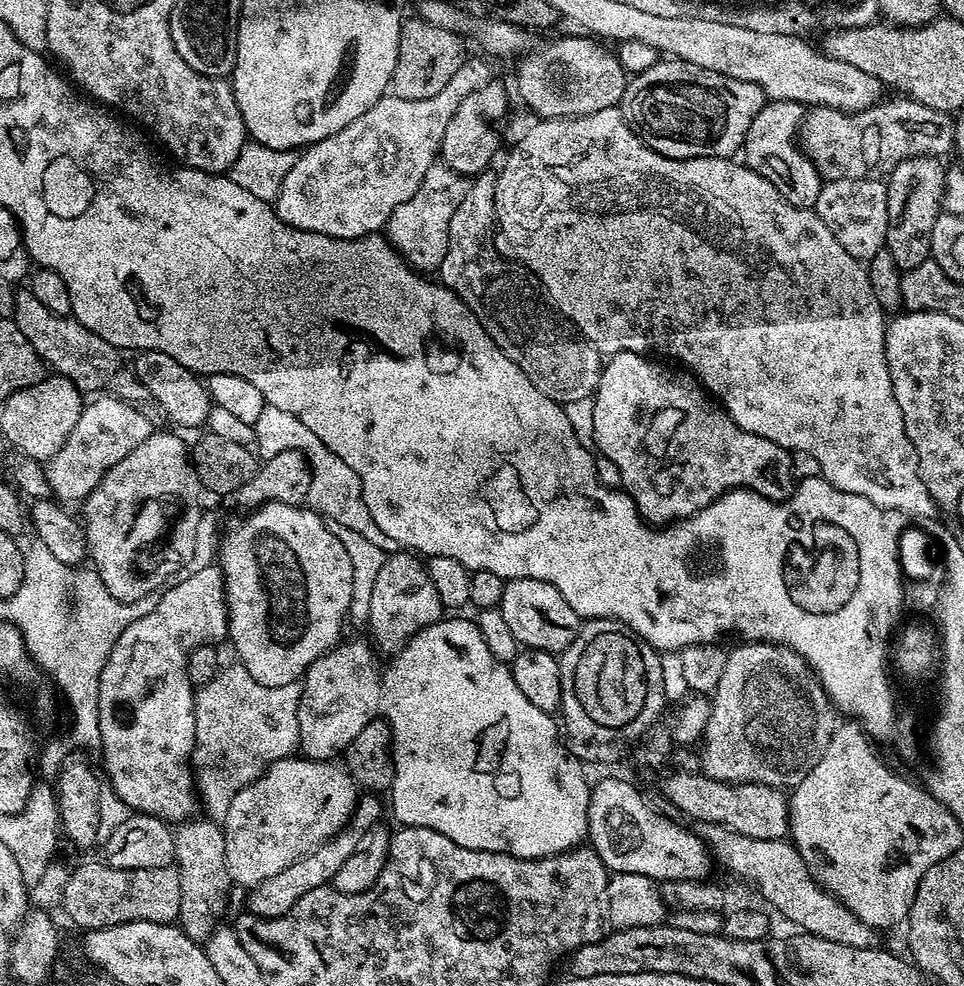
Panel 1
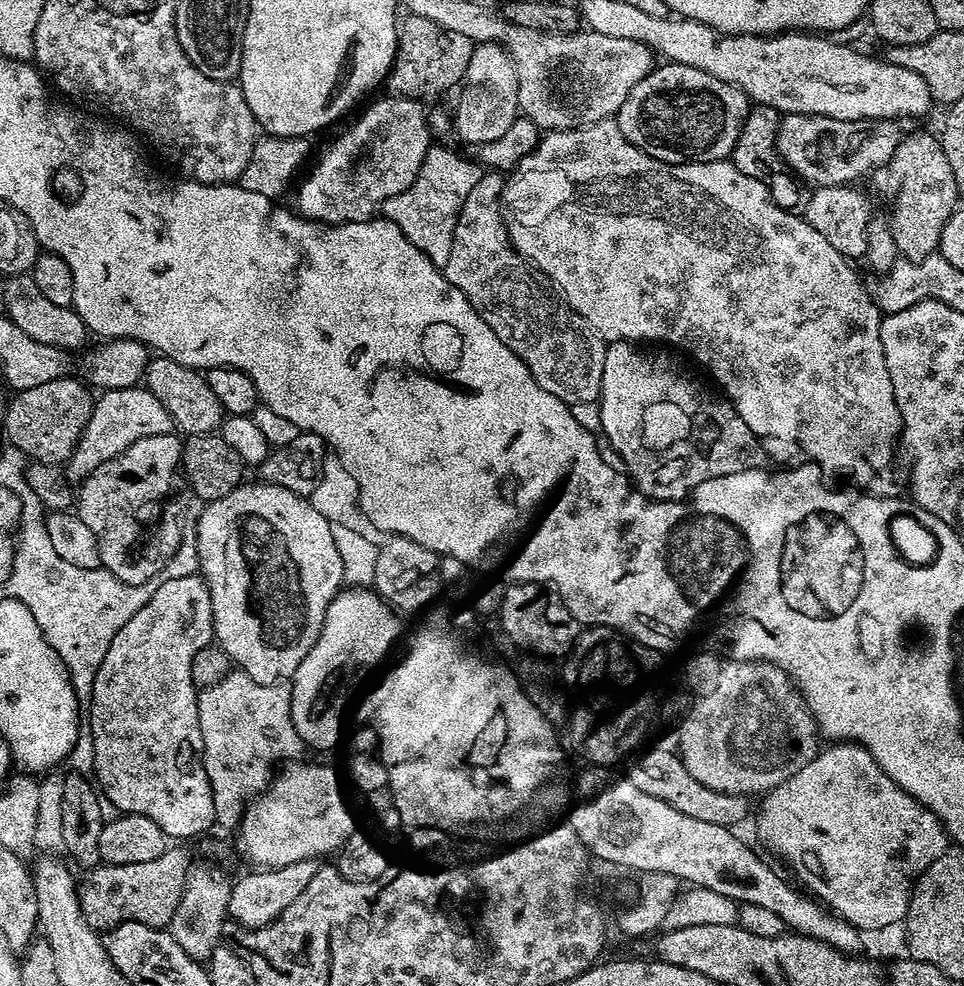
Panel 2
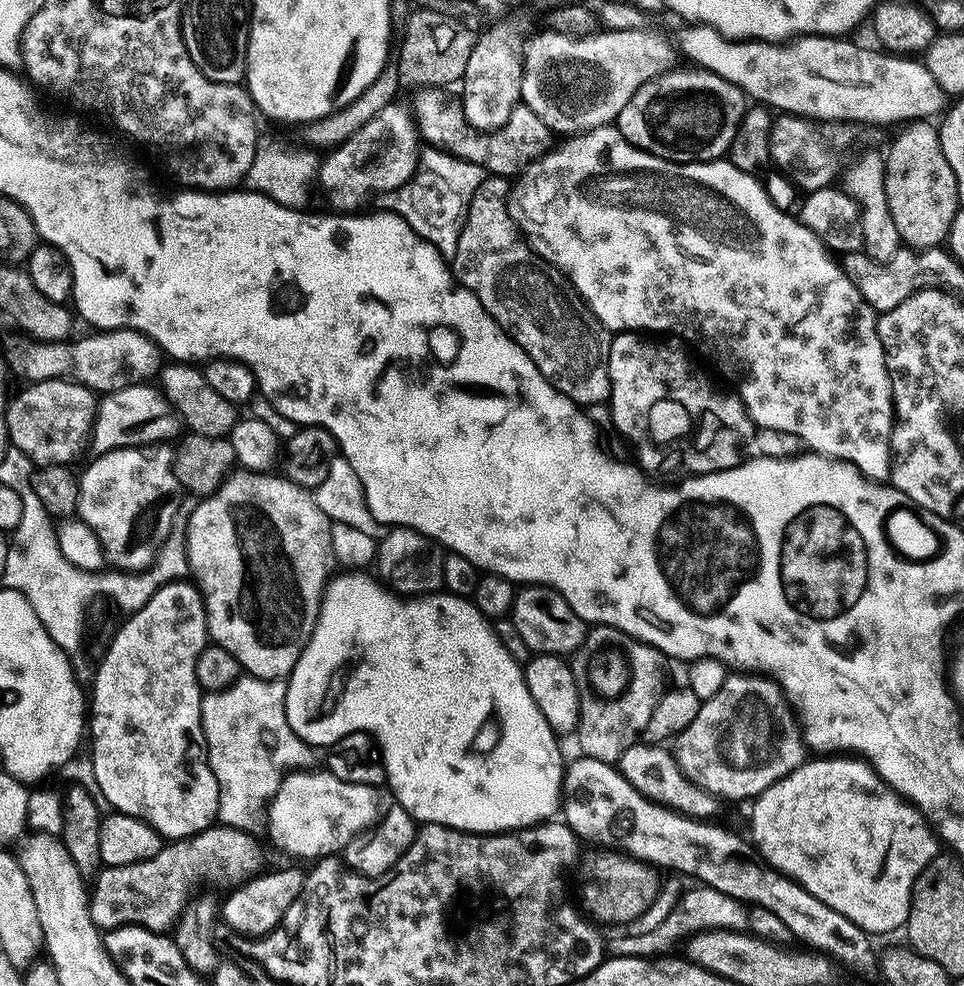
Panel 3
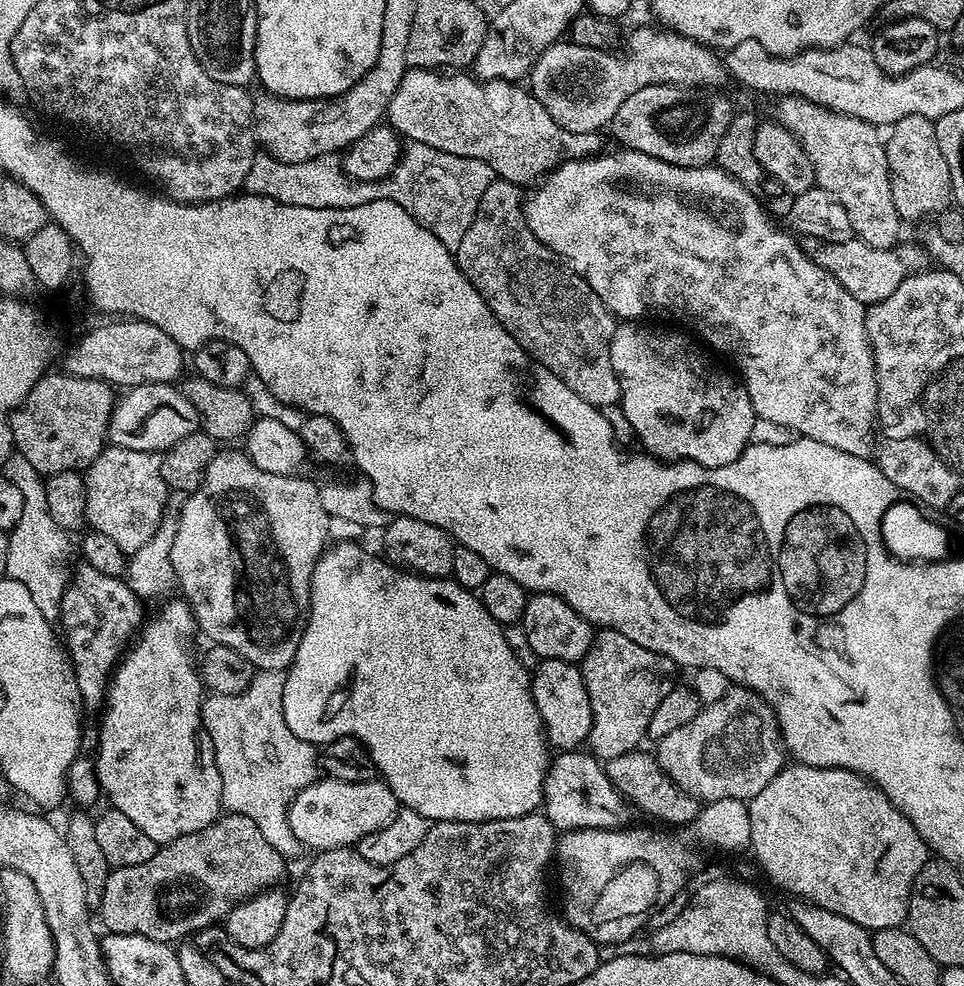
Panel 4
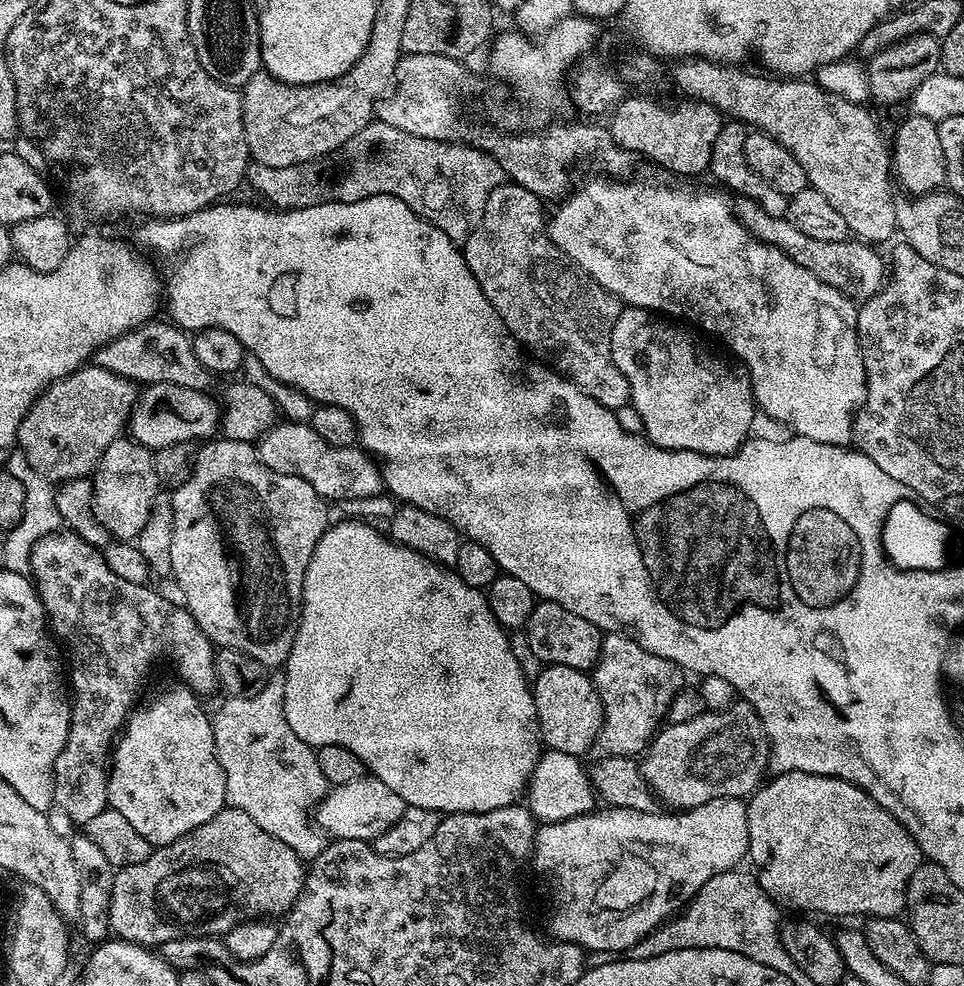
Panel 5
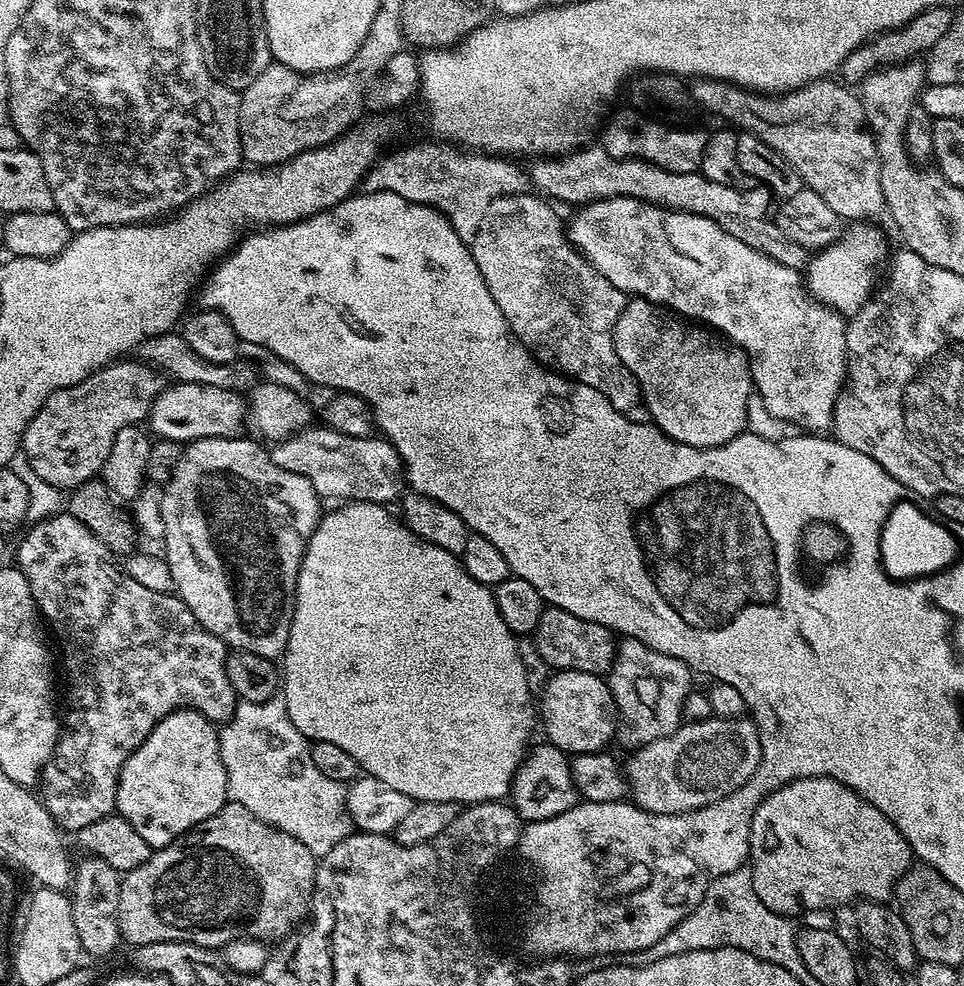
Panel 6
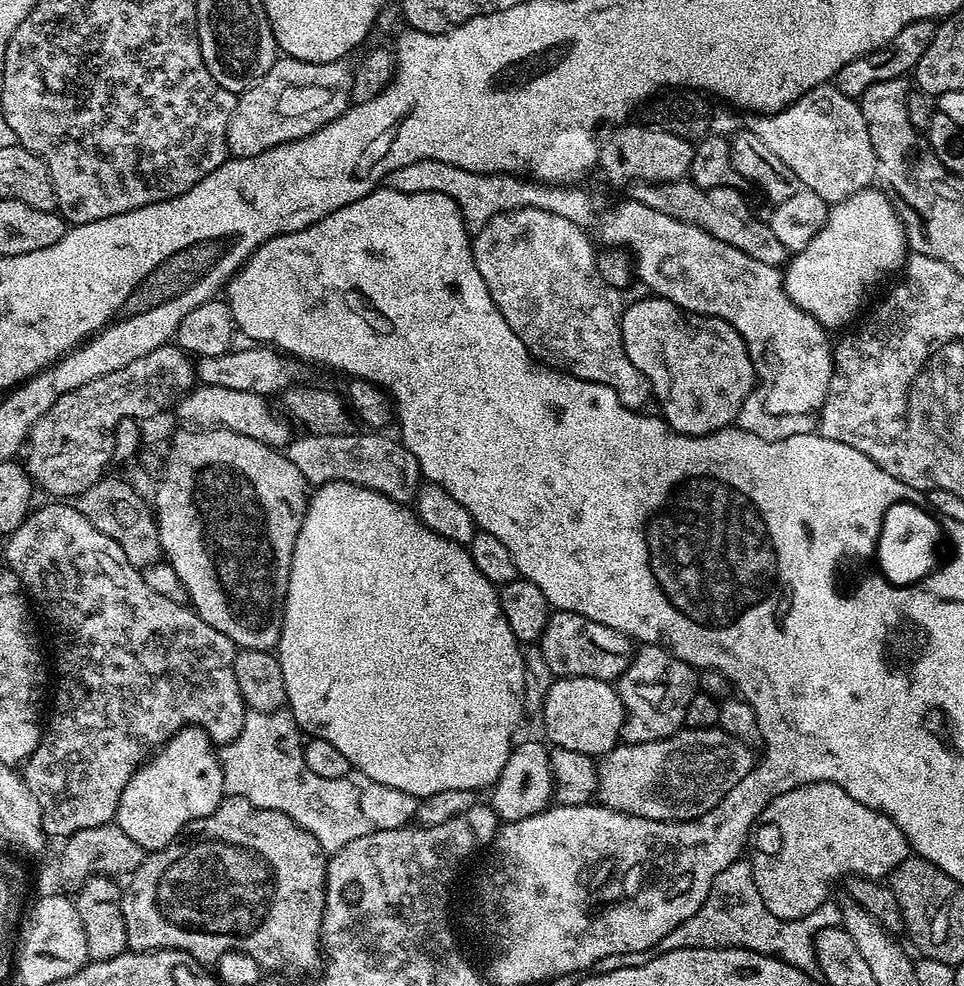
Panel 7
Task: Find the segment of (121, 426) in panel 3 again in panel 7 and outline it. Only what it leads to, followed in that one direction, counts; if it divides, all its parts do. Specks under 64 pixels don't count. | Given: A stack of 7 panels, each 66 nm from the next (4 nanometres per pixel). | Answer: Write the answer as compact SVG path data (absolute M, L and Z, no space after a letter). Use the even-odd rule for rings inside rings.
M200 384L180 399L179 404L175 405L174 413L176 412L178 419L185 420L185 425L234 430L238 434L246 434L246 438L254 438L280 450L292 443L293 425L287 419L284 421L271 416L268 413L268 404L269 401L265 397L250 394L246 390L226 390L223 386Z

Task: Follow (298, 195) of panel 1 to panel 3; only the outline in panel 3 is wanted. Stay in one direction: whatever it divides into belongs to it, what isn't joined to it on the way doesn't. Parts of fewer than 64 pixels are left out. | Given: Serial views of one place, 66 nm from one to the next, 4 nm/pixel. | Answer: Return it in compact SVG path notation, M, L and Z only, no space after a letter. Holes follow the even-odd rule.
M393 102L378 110L378 114L374 114L374 118L362 126L362 130L353 132L350 138L346 138L346 142L331 149L323 157L318 180L328 191L328 200L336 207L333 209L356 210L368 195L371 197L373 194L401 188L416 172L416 144L416 125L405 105L403 108L400 102Z

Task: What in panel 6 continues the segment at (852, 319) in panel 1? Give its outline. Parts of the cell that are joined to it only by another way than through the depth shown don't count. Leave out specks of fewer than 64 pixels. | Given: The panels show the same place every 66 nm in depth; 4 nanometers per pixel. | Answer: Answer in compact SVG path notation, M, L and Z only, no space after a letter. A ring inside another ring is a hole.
M626 196L610 198L609 200L594 200L590 204L583 205L577 212L580 213L573 218L572 224L570 220L567 225L568 239L576 247L577 252L592 263L594 270L598 270L598 274L602 274L612 283L612 287L617 288L619 292L625 293L629 297L659 304L675 312L681 318L699 322L741 348L748 355L748 365L752 371L755 395L764 401L765 409L774 418L785 419L786 422L793 423L799 430L808 434L824 434L831 429L836 400L840 397L840 393L844 391L848 379L848 351L846 350L848 325L845 317L841 316L839 312L827 308L825 304L821 304L819 300L814 299L806 287L805 277L797 269L782 266L782 262L774 262L774 258L766 258L766 254L746 246L746 242L734 238L734 234L728 234L726 230L722 230L722 226L718 226L718 222L714 222L702 214L676 212L672 208L660 208L657 204L647 204L638 198Z

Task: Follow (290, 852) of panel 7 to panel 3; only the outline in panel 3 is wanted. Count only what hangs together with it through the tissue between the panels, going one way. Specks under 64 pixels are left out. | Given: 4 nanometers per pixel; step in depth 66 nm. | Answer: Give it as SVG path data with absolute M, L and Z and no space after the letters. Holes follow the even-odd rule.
M213 826L202 830L198 834L188 836L185 840L173 840L165 843L154 858L146 862L134 862L130 866L104 866L97 871L94 883L90 888L88 909L90 918L97 928L107 930L110 928L128 928L138 926L151 932L167 933L188 908L192 895L199 888L224 888L231 890L239 888L254 876L261 875L264 864L264 852L255 840L251 831L242 828L229 828L227 826Z

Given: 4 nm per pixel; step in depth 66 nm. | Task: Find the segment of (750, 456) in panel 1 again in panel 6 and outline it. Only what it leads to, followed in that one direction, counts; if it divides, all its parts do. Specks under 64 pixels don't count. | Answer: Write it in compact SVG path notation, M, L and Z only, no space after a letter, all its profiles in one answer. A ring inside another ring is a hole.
M632 298L625 303L624 309L618 314L618 322L612 331L614 338L614 346L616 353L621 362L626 366L626 370L630 370L630 374L634 374L634 378L640 387L640 398L643 407L648 407L651 423L655 424L666 433L671 440L682 442L686 446L694 446L695 448L717 448L726 442L730 442L739 436L741 432L747 429L747 402L754 394L754 385L752 383L752 371L748 365L748 355L742 351L731 340L724 339L723 336L715 331L709 330L707 327L701 326L696 322L689 322L687 319L681 318L675 312L659 305L652 304L648 300Z

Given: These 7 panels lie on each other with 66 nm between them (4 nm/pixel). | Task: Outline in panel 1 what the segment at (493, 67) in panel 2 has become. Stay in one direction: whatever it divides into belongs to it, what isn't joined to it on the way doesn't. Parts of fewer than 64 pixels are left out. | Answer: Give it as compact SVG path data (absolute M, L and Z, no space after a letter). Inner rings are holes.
M492 79L486 86L474 90L458 106L454 118L446 122L446 134L442 134L439 159L453 168L459 176L475 178L481 172L489 171L492 159L500 148L500 136L492 132L488 120L496 120L508 108L508 92L499 84L499 79Z

